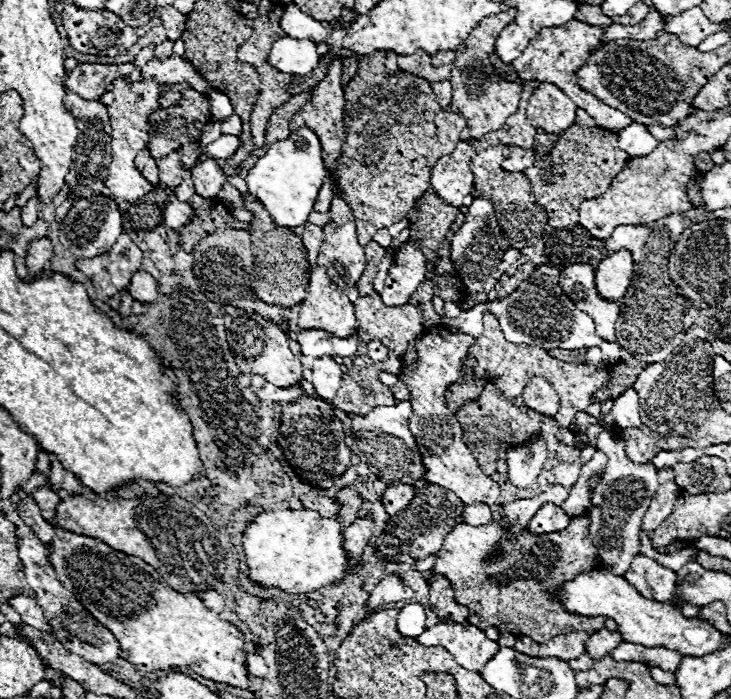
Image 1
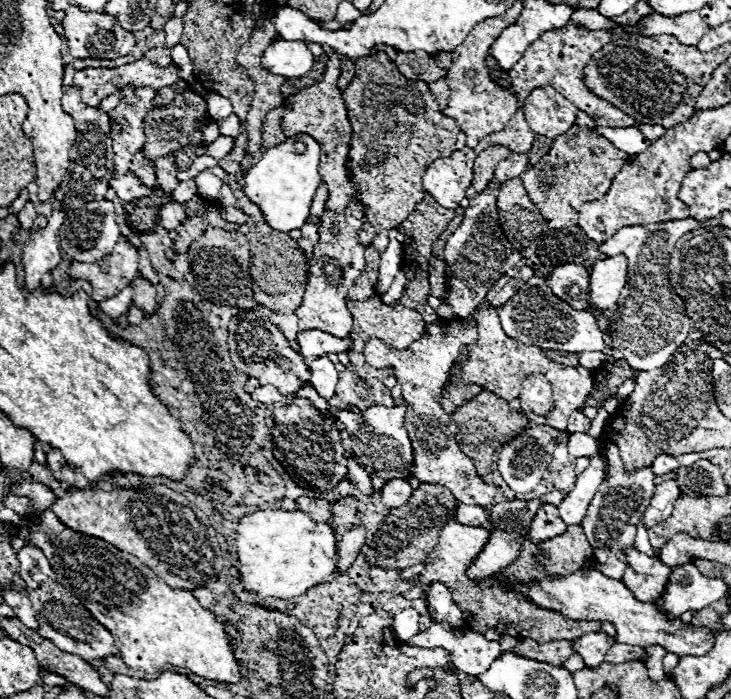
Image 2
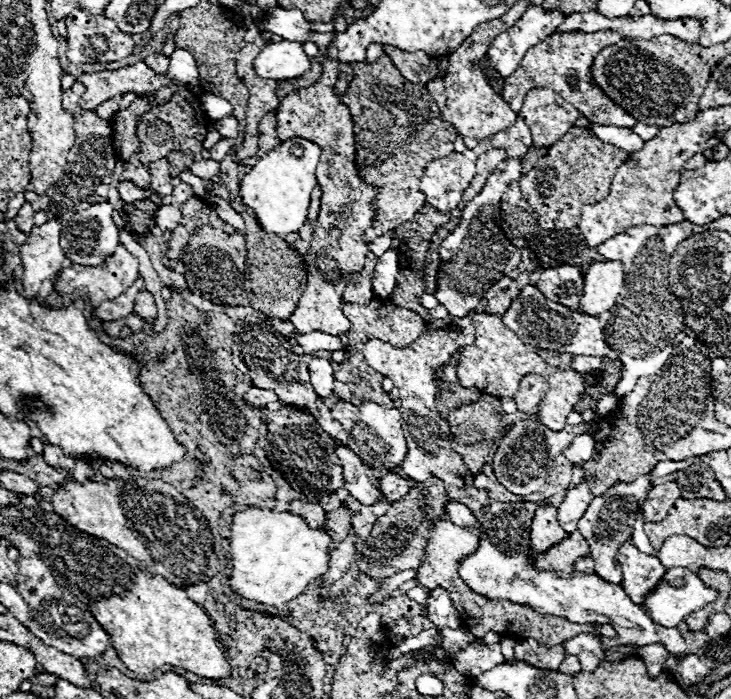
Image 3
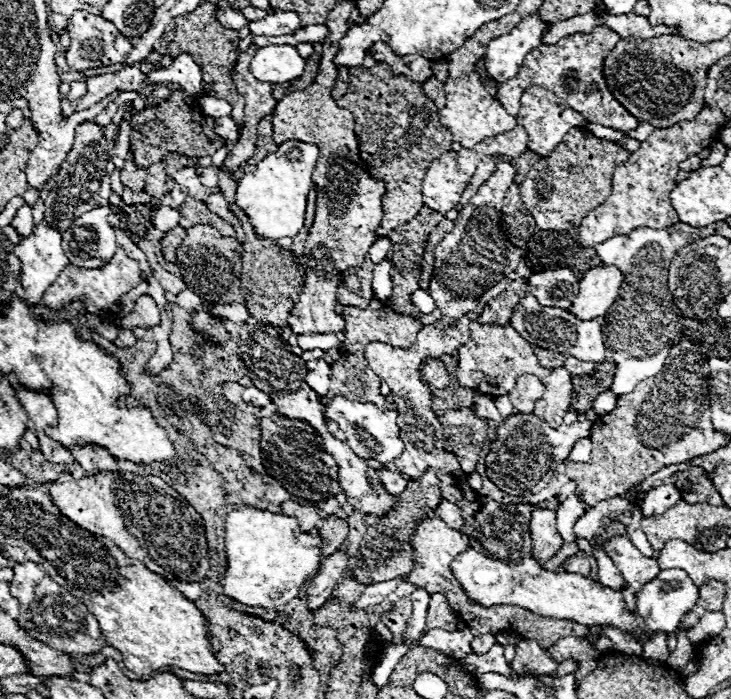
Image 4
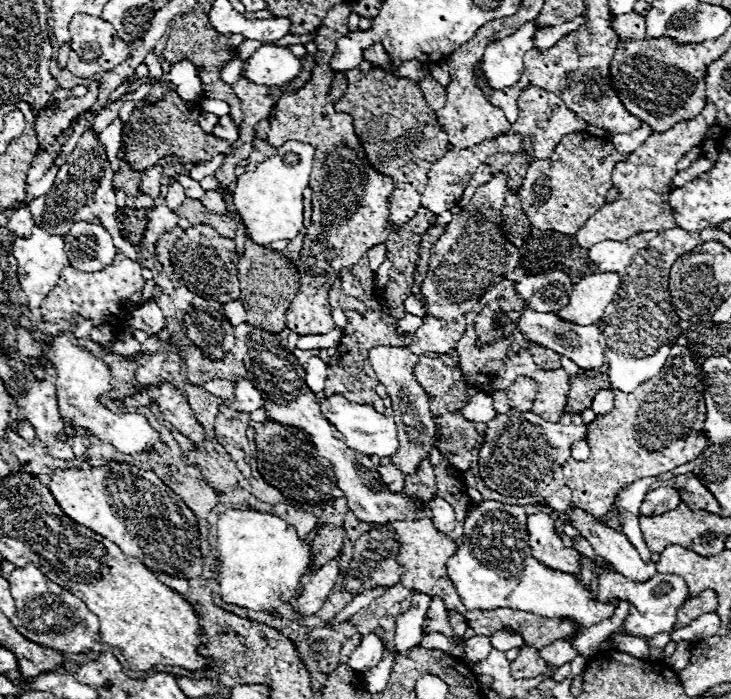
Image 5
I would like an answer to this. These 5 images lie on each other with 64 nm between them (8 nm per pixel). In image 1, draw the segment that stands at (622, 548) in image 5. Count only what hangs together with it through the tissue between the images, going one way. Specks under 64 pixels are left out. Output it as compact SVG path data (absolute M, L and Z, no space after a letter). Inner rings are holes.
M638 554L628 572L624 574L624 578L636 586L636 590L646 596L646 598L654 598L660 602L676 602L678 596L678 584L676 584L676 572L670 568L664 568L660 564L656 564L652 558Z

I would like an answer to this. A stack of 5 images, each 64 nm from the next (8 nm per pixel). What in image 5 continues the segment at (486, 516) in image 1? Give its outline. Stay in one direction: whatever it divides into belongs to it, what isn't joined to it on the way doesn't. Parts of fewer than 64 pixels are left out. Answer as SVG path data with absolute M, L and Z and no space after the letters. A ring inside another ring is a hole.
M442 498L432 500L428 506L430 506L430 510L432 510L432 520L434 520L434 524L436 524L442 532L452 532L454 526L456 526L454 508L452 508L450 504L446 504Z

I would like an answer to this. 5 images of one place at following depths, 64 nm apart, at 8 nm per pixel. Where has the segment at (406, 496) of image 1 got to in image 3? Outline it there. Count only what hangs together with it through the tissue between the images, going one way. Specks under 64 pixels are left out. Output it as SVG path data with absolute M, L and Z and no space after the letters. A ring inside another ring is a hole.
M392 472L384 474L382 480L380 480L380 490L384 492L384 498L390 504L394 504L396 500L402 500L408 494L408 488L410 488L408 486L408 480L404 480L402 476L392 474Z

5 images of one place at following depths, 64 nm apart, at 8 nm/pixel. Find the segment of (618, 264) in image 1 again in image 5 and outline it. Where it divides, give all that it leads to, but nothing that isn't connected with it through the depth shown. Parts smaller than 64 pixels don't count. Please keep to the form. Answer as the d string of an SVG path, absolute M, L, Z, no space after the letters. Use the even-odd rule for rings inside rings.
M596 272L574 284L570 304L558 314L576 324L594 324L604 316L606 306L616 298L620 278L614 272Z

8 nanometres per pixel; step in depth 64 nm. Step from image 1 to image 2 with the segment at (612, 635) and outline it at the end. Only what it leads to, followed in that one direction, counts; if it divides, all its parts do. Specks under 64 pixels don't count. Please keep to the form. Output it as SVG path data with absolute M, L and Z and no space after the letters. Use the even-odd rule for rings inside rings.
M592 632L592 634L584 634L576 640L574 648L576 652L584 658L588 668L598 666L600 662L604 662L604 656L608 652L608 648L612 648L616 644L614 636L608 636L606 632Z

